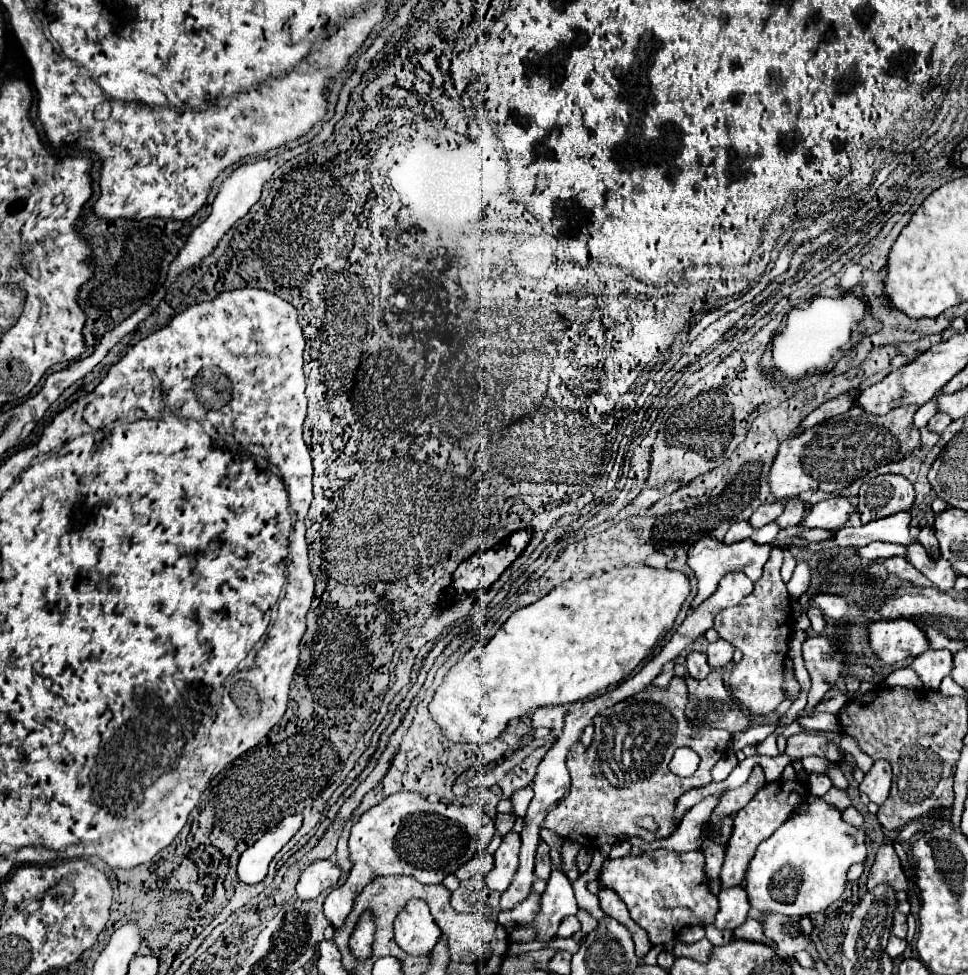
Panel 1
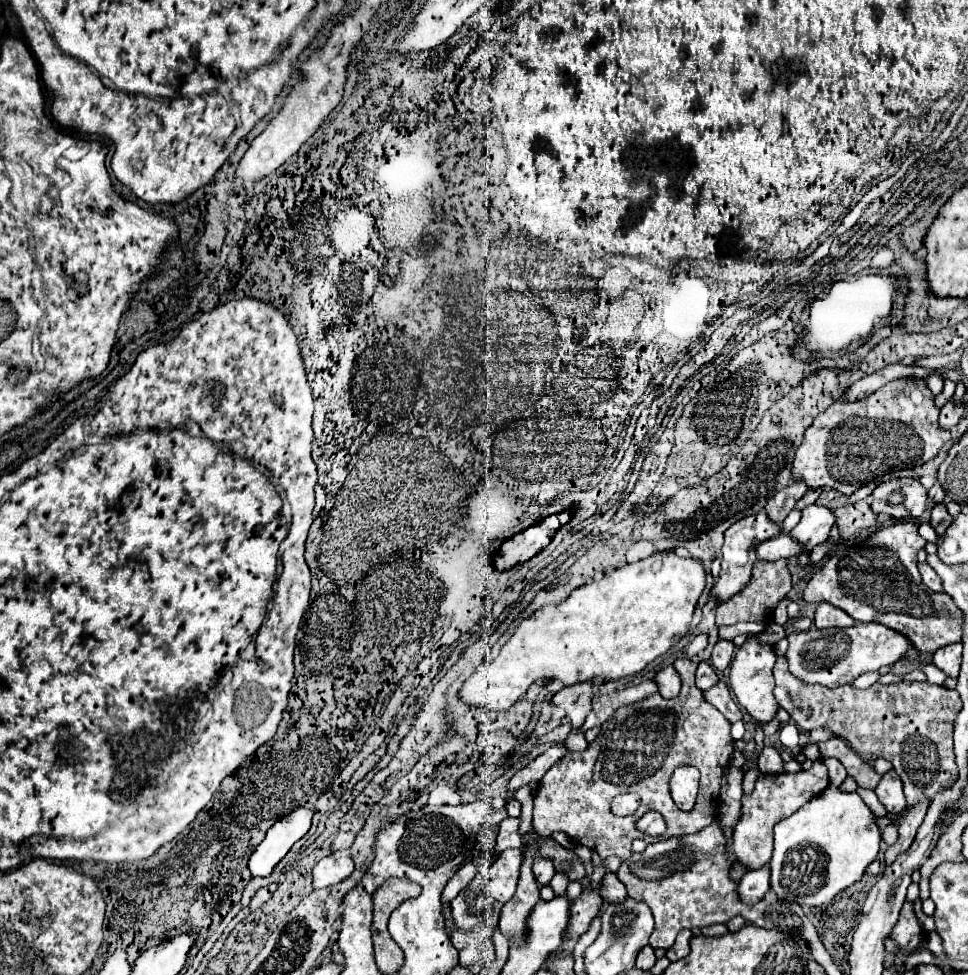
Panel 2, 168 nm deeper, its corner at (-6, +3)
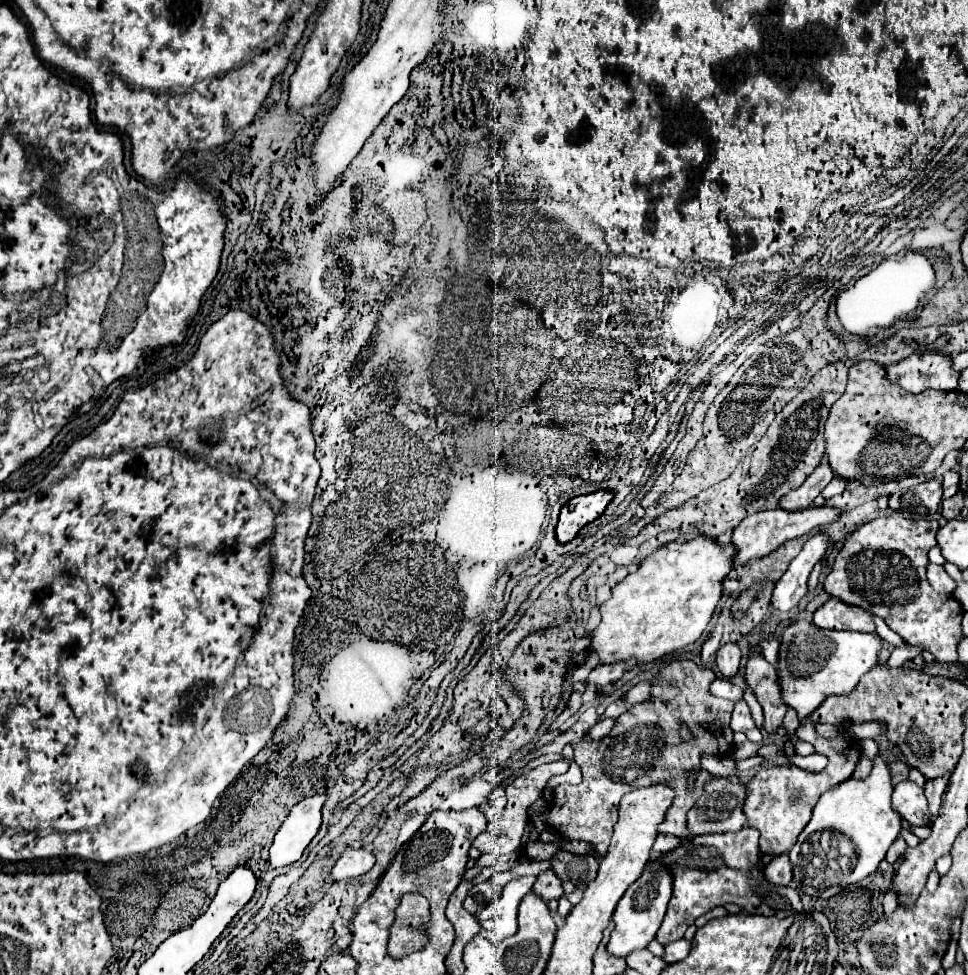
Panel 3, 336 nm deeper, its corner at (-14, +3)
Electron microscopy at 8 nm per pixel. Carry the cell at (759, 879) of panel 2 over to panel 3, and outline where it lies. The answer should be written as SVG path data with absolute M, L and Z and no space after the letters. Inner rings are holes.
M787 852L781 856L775 856L767 868L765 868L765 876L771 884L775 886L787 886L791 882L791 864L789 864L789 856Z

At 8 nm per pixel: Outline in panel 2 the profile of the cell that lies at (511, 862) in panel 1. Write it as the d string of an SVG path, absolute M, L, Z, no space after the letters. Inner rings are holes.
M505 850L499 858L491 864L491 878L489 878L489 896L501 904L507 904L519 880L519 868L523 862L521 850Z

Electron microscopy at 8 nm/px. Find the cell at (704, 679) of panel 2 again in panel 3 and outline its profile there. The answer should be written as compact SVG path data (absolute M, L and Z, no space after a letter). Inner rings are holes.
M717 676L713 682L711 682L711 694L713 696L719 696L719 698L727 698L727 700L741 700L743 698L743 690L733 684L731 680L723 678L723 676Z

